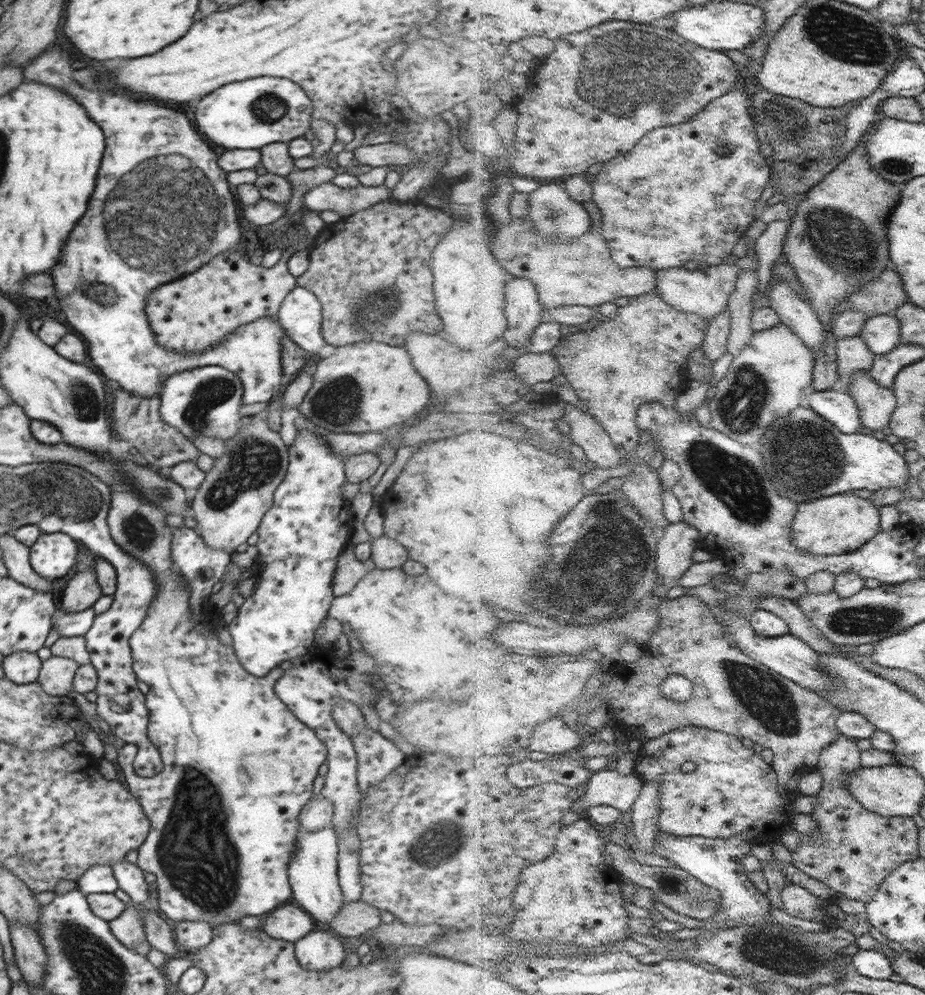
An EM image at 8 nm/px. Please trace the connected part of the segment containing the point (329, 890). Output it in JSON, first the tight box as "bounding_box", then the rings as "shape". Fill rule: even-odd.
{"bounding_box":[287,826,344,924],"shape":[[[299,826],[299,834],[295,841],[296,852],[290,860],[287,872],[292,898],[316,920],[328,924],[344,906],[337,873],[339,838],[333,826],[326,826],[314,832]]]}

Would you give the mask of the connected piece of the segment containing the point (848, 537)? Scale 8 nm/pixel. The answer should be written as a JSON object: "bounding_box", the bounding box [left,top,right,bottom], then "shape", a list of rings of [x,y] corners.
{"bounding_box":[792,493,882,555],"shape":[[[842,493],[799,503],[792,538],[805,551],[823,555],[853,553],[868,544],[882,530],[882,512],[870,499],[858,494]]]}

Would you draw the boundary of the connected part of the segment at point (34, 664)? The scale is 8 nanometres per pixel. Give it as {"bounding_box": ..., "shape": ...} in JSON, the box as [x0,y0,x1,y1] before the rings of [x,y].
{"bounding_box":[1,651,42,684],"shape":[[[18,651],[5,656],[1,667],[5,678],[14,684],[37,682],[42,660],[36,653]]]}

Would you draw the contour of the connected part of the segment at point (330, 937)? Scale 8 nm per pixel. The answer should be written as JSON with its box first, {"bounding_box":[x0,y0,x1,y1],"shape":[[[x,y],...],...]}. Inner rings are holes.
{"bounding_box":[295,929,347,972],"shape":[[[322,929],[309,932],[297,940],[295,955],[301,966],[320,972],[340,966],[347,956],[338,935]]]}

